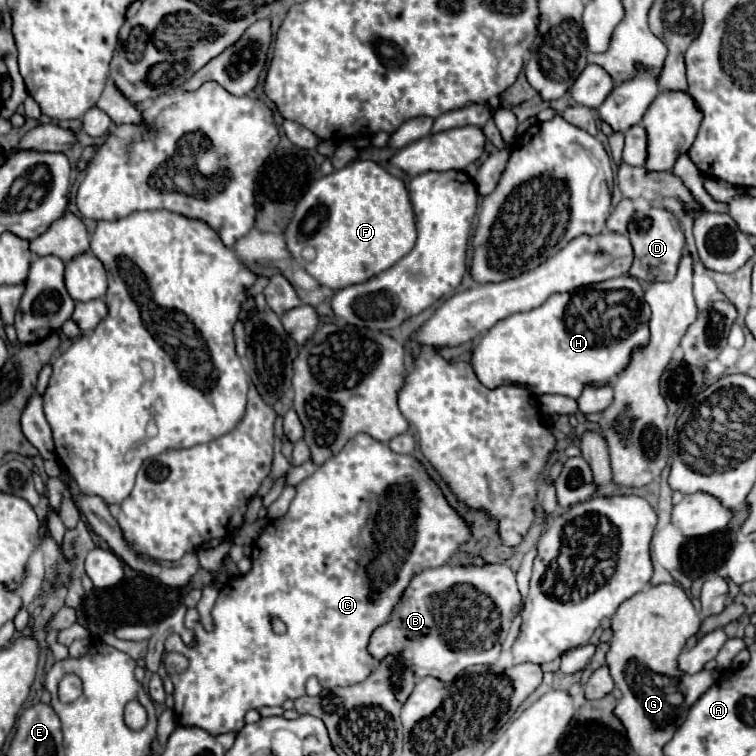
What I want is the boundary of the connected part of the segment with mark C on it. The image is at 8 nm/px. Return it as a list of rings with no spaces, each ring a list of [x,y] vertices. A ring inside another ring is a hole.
[[[356,435],[344,445],[338,455],[318,465],[310,477],[296,485],[296,497],[290,503],[288,513],[282,519],[270,521],[254,541],[252,569],[246,575],[240,575],[234,581],[226,583],[218,593],[212,609],[212,631],[206,631],[202,627],[196,609],[188,609],[184,625],[196,631],[198,645],[194,649],[188,649],[176,633],[166,639],[166,651],[182,653],[190,661],[186,671],[172,677],[176,701],[174,713],[178,717],[178,723],[184,727],[200,727],[212,735],[228,731],[238,733],[244,727],[244,715],[250,709],[282,705],[286,699],[294,701],[302,697],[304,685],[312,675],[318,677],[324,689],[338,685],[346,687],[364,681],[378,663],[368,653],[372,631],[388,623],[392,617],[392,607],[400,601],[400,595],[406,591],[414,575],[432,567],[446,565],[450,557],[470,541],[470,537],[470,525],[456,513],[454,507],[450,507],[442,495],[442,489],[428,477],[426,467],[418,459],[412,455],[394,453],[386,443],[380,443],[370,435]],[[394,483],[414,485],[416,499],[412,499],[412,487],[392,487],[392,491],[384,495],[384,491]],[[372,503],[380,503],[378,511],[372,511]],[[362,527],[366,535],[360,539]],[[270,617],[278,617],[286,623],[284,635],[276,635],[272,631]]]

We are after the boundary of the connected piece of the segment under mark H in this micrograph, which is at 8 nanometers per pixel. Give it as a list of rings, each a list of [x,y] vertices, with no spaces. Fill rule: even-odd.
[[[632,275],[608,279],[608,291],[590,285],[590,287],[580,287],[572,293],[556,293],[548,297],[544,305],[532,311],[514,313],[498,321],[484,337],[480,337],[480,341],[476,341],[472,367],[478,379],[486,387],[514,383],[514,385],[528,387],[534,395],[558,393],[558,395],[578,399],[584,387],[610,383],[616,375],[620,375],[628,367],[632,359],[632,351],[648,345],[650,317],[642,315],[642,299],[644,299],[644,287],[642,283],[632,279]]]

